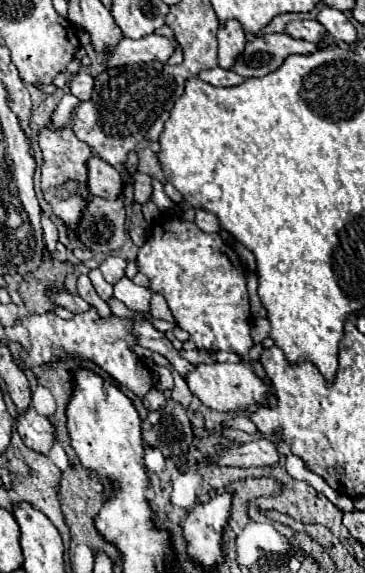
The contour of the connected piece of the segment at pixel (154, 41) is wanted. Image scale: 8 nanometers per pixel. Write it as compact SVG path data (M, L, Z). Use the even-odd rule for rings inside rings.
M156 33L138 41L124 37L118 43L116 51L108 55L108 67L126 65L126 63L148 63L148 61L166 63L170 55L176 51L176 45L178 45L176 39L162 37Z

